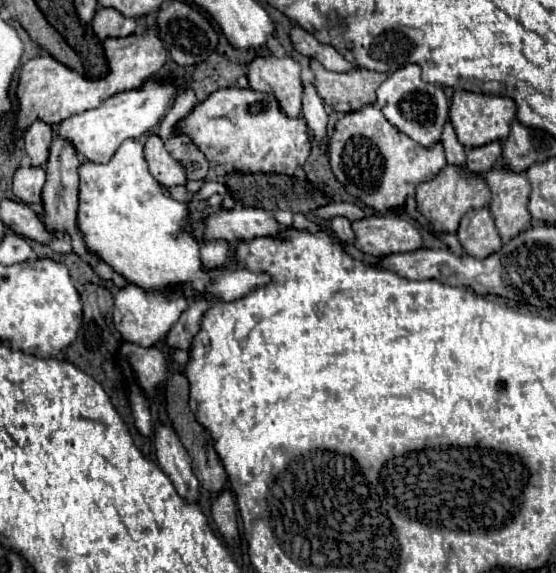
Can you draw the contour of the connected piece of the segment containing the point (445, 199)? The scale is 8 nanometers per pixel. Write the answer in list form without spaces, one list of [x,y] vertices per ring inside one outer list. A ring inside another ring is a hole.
[[[446,165],[438,173],[438,177],[434,177],[428,183],[418,185],[416,203],[418,203],[418,211],[430,221],[430,225],[436,233],[454,233],[458,229],[462,215],[468,209],[486,207],[490,203],[490,191],[488,191],[486,181],[480,175],[466,175],[466,179],[464,179],[462,173],[454,165]]]

